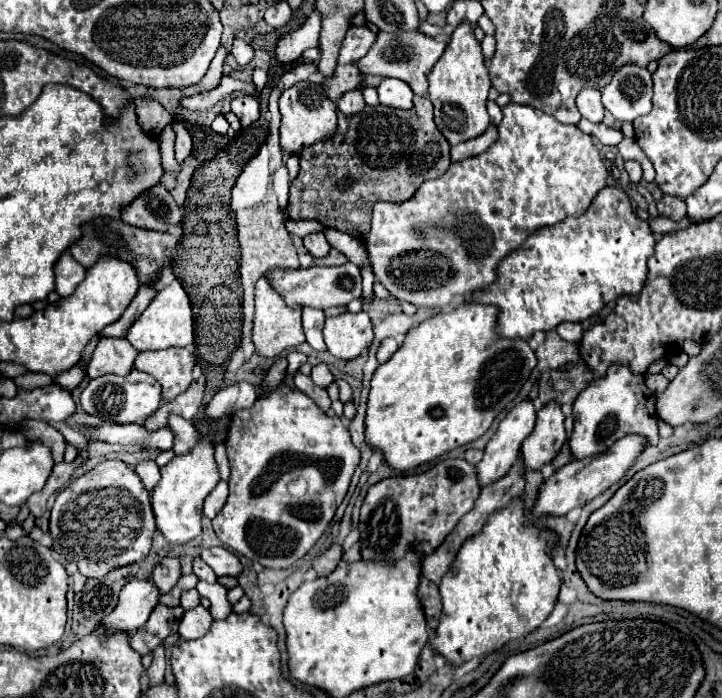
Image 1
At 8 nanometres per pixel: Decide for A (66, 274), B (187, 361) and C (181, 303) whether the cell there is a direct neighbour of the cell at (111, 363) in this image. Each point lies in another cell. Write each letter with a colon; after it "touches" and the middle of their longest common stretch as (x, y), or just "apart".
A: apart
B: touches (135, 360)
C: touches (131, 345)

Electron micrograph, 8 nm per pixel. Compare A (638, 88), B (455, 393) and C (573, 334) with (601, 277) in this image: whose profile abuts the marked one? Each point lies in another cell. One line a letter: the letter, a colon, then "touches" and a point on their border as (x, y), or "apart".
A: apart
B: touches (498, 320)
C: touches (566, 321)

